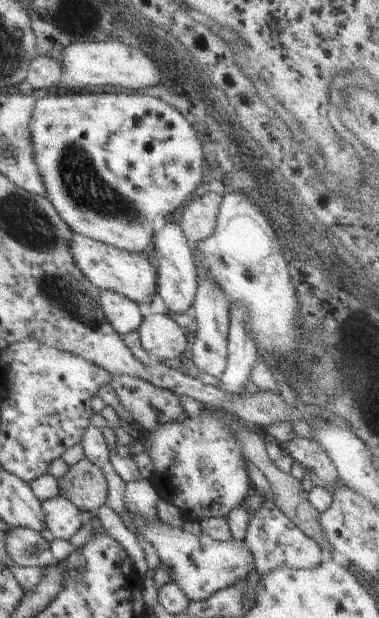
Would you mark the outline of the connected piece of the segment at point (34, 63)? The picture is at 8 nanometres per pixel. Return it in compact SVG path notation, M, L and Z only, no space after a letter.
M39 56L31 61L24 86L29 90L43 90L57 85L64 76L63 65L56 59Z

